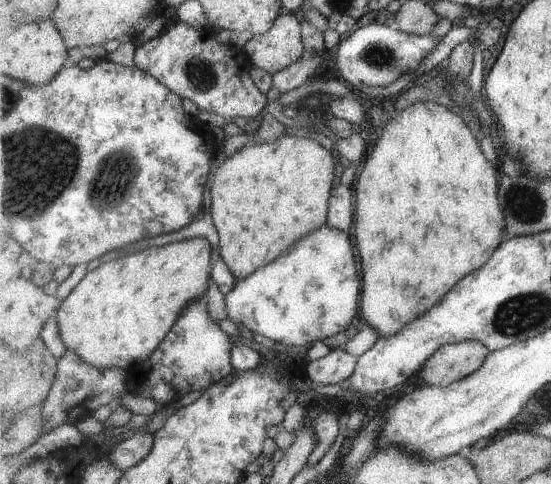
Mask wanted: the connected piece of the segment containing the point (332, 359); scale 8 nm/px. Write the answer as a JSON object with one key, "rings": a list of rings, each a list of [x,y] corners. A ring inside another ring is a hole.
{"rings":[[[346,350],[330,351],[325,357],[310,361],[307,364],[307,374],[314,382],[324,386],[340,384],[342,380],[351,379],[358,360],[358,357]]]}

